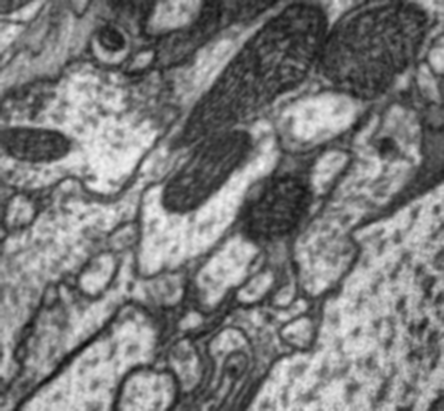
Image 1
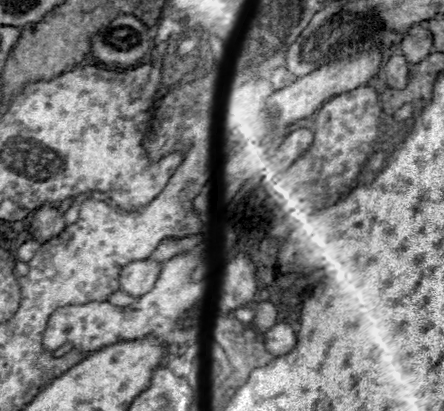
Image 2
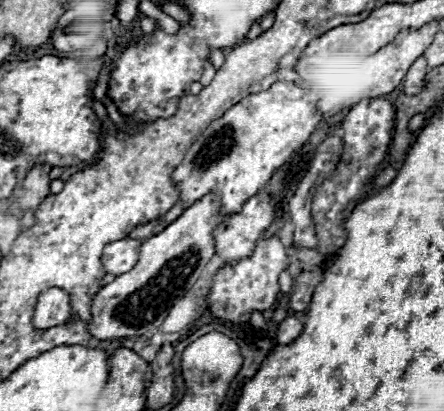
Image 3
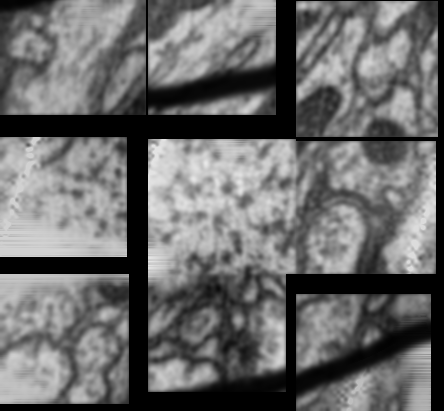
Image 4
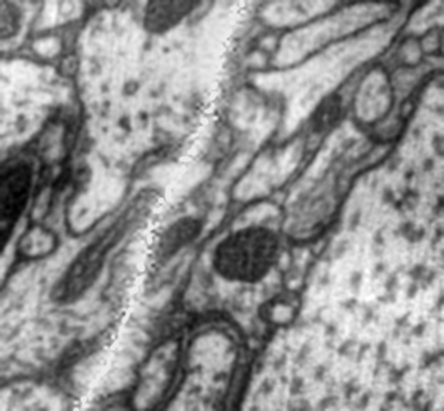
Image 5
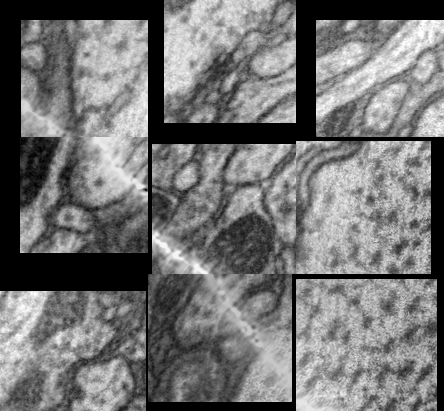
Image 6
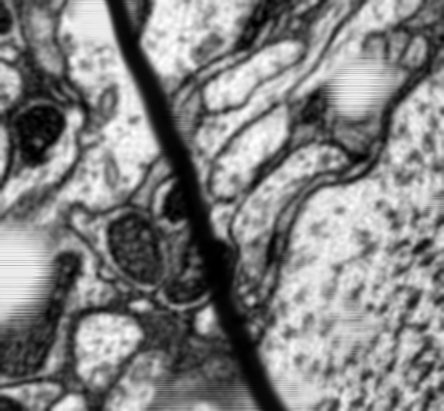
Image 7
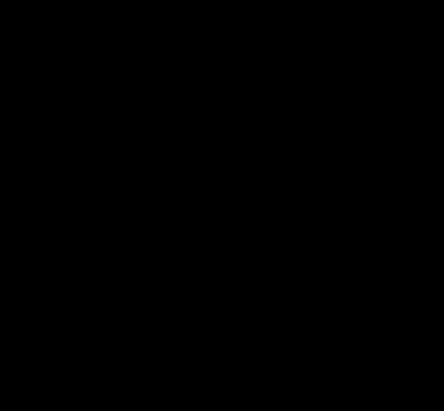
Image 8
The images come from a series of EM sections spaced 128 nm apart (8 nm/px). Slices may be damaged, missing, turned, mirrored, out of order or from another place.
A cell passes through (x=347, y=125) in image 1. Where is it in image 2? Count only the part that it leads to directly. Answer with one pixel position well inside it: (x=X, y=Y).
(x=294, y=103)

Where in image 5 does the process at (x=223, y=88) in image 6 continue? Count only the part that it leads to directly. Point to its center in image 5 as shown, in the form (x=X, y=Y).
(x=268, y=43)

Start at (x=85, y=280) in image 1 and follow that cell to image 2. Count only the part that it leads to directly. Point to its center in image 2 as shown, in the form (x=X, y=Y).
(x=138, y=276)

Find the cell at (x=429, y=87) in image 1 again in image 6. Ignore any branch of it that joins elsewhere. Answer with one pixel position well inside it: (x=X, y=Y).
(x=426, y=67)

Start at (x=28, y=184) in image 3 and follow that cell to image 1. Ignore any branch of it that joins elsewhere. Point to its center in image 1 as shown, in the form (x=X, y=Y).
(x=21, y=210)

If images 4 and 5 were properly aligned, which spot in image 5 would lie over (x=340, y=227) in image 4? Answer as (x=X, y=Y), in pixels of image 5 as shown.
(x=219, y=343)

